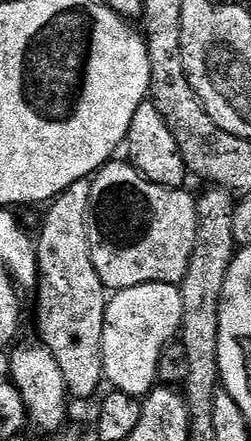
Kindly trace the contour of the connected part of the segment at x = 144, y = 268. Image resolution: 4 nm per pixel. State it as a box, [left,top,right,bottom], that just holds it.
[86,160,198,292]

